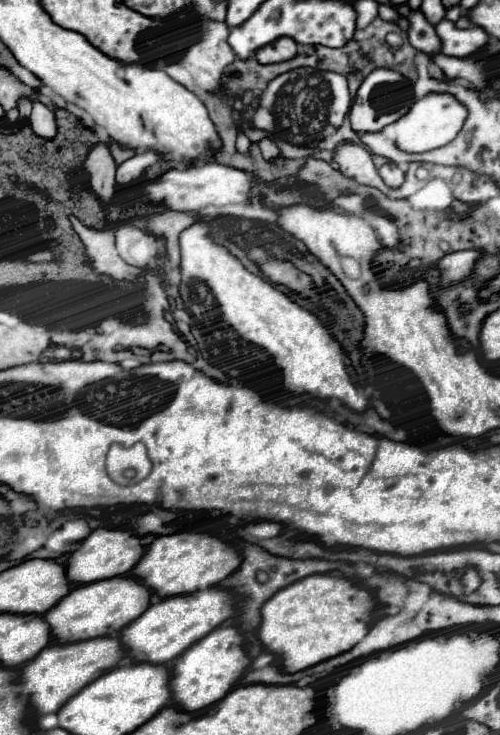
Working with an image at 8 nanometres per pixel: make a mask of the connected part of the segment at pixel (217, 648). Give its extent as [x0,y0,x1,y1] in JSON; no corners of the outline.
[170,626,250,712]

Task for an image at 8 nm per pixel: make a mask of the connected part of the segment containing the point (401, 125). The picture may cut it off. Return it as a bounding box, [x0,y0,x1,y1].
[396,94,466,152]

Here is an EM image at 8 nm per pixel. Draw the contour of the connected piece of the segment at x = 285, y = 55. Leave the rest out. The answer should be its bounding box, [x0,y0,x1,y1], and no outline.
[256,38,298,64]

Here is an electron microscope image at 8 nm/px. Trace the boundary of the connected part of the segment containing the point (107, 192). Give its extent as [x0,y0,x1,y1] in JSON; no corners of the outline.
[84,142,116,206]

